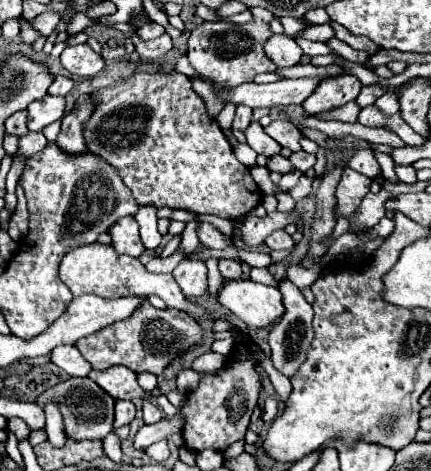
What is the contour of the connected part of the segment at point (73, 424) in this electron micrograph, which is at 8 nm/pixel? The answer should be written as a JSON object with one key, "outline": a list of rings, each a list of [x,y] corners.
{"outline":[[[69,379],[65,383],[59,383],[55,389],[45,391],[39,399],[37,405],[45,407],[47,401],[57,401],[63,413],[65,421],[65,433],[71,435],[73,439],[103,439],[109,431],[113,431],[113,405],[115,399],[105,395],[97,383],[91,379]]]}

